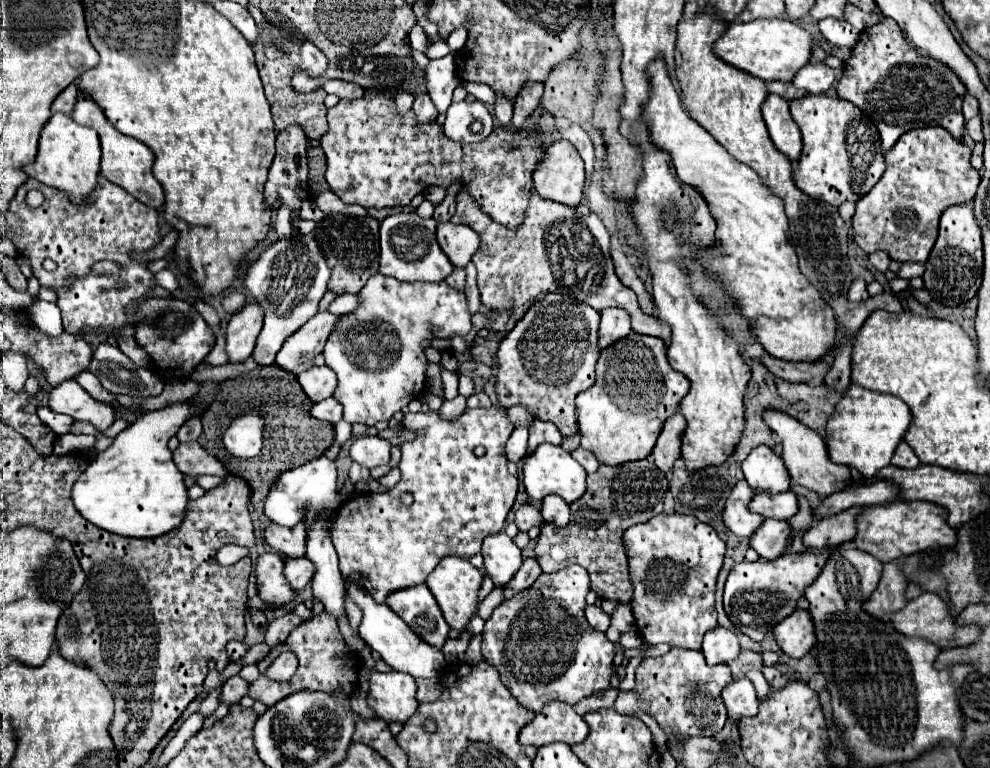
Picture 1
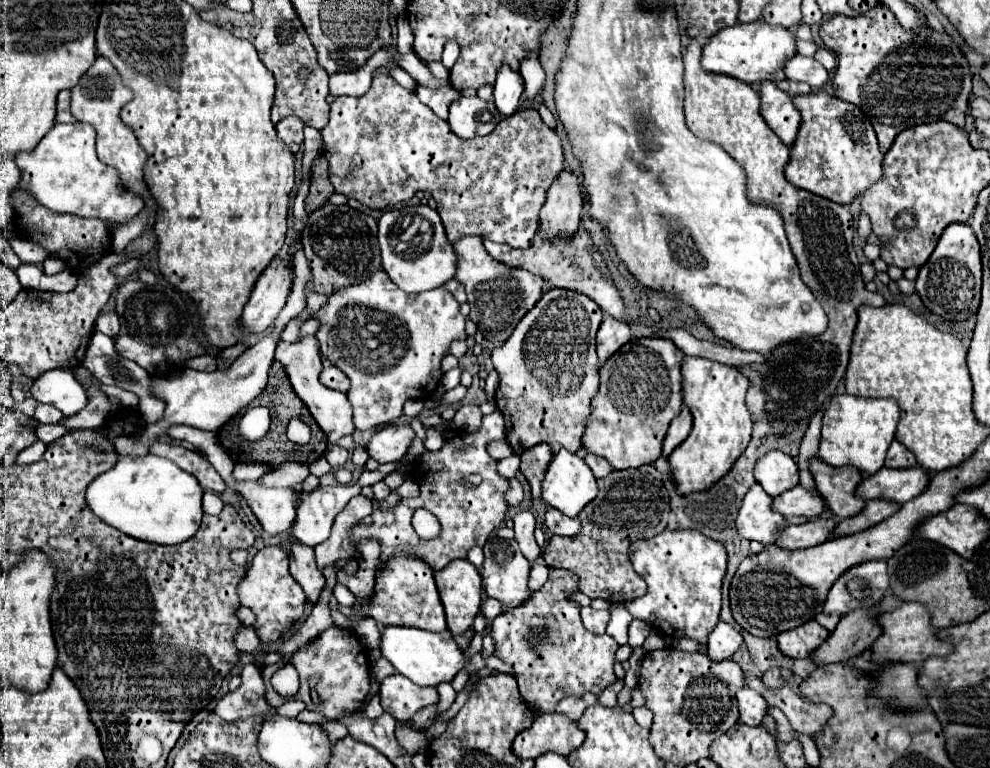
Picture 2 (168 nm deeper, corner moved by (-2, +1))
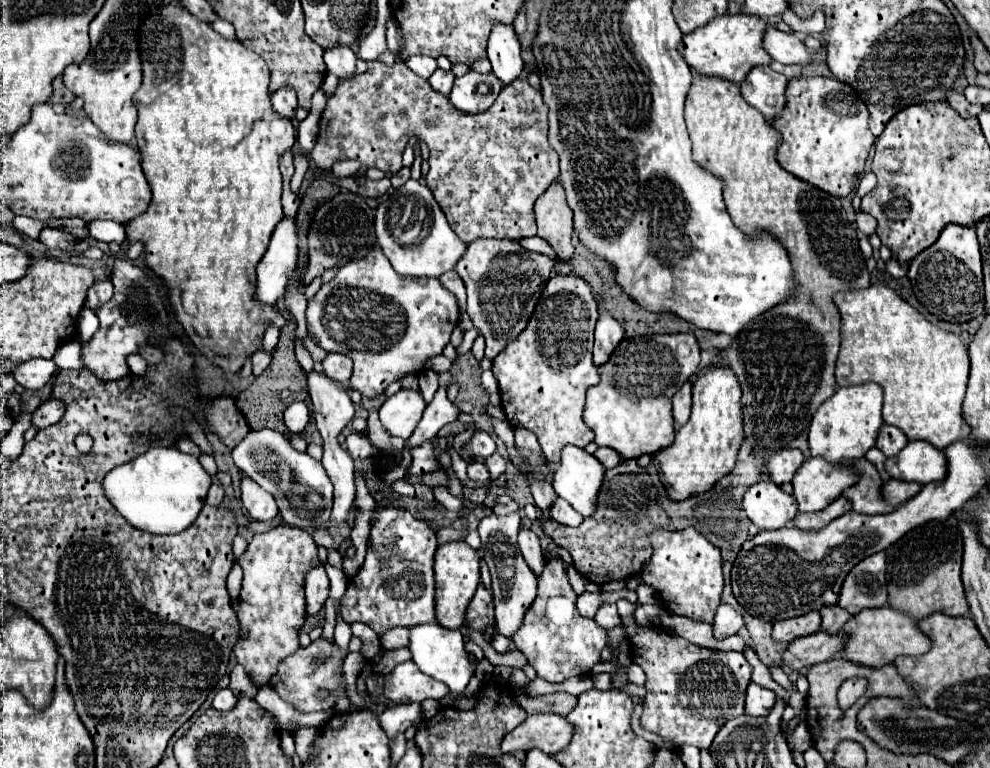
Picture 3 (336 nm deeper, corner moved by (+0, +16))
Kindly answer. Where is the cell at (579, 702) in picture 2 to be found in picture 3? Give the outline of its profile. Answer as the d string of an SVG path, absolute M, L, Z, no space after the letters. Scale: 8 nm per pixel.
M556 692L556 694L546 694L538 698L528 698L524 694L514 696L516 704L520 704L528 714L536 712L554 712L560 716L568 716L568 712L574 710L574 704L578 704L578 696L568 694L568 692Z

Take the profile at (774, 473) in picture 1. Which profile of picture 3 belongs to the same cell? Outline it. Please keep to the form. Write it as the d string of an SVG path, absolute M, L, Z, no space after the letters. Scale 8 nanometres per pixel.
M784 448L782 452L776 452L774 456L770 456L768 460L768 476L774 484L784 484L790 482L794 472L802 466L804 462L804 454L798 448Z

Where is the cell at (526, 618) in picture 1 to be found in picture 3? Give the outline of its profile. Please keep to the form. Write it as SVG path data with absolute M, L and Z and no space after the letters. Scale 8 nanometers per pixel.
M552 558L546 562L544 572L538 576L538 596L534 604L526 610L526 616L522 620L522 626L518 632L512 636L512 644L516 650L520 650L526 658L528 664L534 666L536 674L548 682L564 682L572 676L588 676L590 670L602 662L602 650L606 648L606 630L598 626L592 618L584 618L576 610L576 592L572 590L568 582L566 568L560 558Z

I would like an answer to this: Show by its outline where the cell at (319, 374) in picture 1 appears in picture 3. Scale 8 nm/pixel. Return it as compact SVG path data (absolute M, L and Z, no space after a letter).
M328 354L322 360L322 368L324 368L326 376L346 384L350 380L350 374L352 374L352 360L344 354Z

